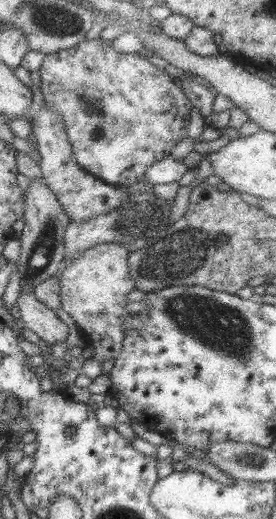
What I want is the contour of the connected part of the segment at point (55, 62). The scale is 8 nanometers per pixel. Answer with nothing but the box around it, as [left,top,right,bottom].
[38,36,191,186]

